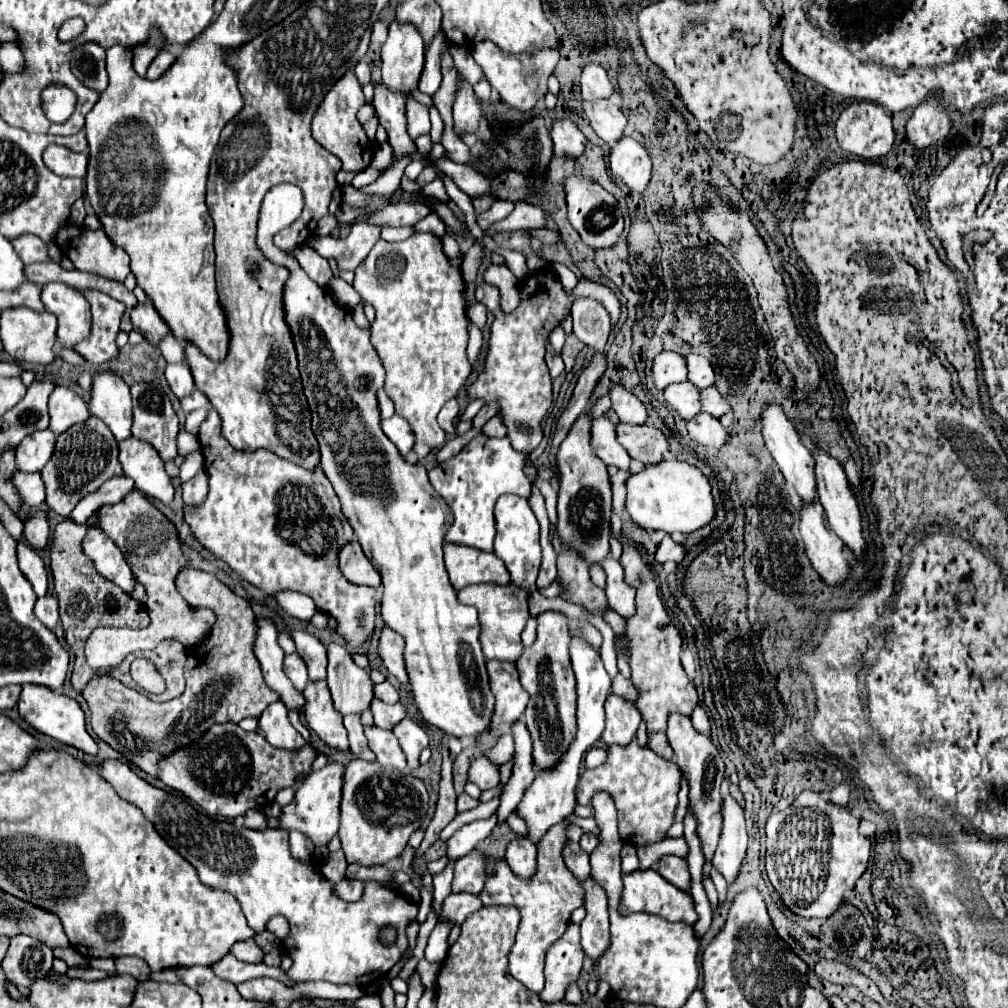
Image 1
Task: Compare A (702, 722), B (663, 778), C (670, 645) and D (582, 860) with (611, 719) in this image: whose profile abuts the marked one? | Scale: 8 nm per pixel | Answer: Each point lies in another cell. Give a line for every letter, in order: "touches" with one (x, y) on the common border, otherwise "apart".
A: apart
B: touches (621, 744)
C: touches (639, 710)
D: apart

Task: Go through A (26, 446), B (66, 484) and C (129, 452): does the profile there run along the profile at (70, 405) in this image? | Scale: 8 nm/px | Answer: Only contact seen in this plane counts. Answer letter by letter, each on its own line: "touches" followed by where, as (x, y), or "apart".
A: touches (52, 431)
B: touches (73, 425)
C: apart

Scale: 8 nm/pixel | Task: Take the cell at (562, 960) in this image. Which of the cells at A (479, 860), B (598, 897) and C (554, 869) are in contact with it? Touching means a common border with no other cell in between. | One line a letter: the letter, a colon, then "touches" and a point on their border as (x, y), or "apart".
A: apart
B: touches (580, 942)
C: touches (545, 958)

